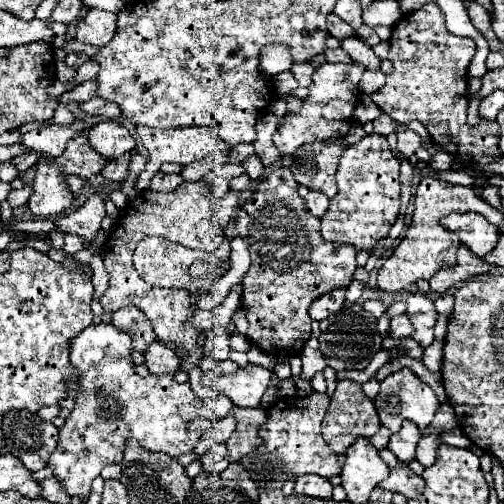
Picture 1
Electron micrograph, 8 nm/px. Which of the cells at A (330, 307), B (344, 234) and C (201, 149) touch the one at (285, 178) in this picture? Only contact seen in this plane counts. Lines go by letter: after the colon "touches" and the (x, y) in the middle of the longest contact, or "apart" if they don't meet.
A: touches (319, 296)
B: touches (343, 243)
C: apart

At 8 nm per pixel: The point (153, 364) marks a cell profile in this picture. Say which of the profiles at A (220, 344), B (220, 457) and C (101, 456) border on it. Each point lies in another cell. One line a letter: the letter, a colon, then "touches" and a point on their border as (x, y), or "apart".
A: apart
B: apart
C: touches (162, 374)

